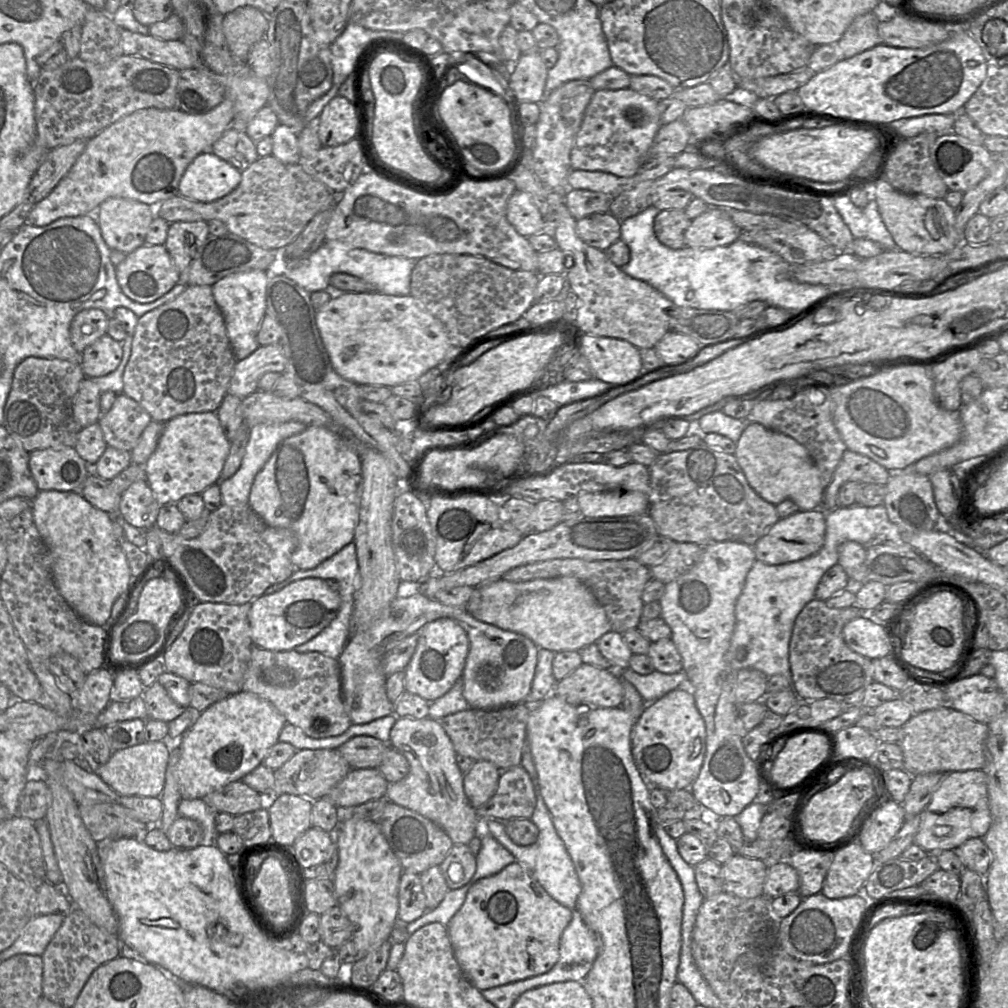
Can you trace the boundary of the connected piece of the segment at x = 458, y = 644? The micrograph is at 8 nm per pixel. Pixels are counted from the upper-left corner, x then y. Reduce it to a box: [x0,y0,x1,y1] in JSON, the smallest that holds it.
[404,618,469,703]

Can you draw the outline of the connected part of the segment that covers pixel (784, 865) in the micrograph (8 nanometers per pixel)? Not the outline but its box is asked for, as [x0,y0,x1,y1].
[764,861,799,899]

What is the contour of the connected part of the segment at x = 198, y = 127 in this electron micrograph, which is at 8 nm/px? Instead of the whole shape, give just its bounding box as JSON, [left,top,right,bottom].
[27,96,234,226]

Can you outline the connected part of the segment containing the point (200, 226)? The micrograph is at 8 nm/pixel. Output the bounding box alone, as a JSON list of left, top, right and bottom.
[164,221,209,273]

